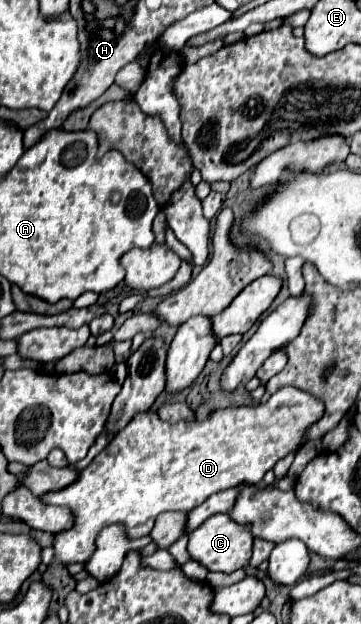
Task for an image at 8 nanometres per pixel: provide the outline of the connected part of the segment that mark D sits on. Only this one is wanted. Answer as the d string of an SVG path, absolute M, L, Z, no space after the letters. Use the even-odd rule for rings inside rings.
M285 387L271 395L267 403L253 403L241 407L219 409L203 421L193 423L165 423L157 413L145 411L133 417L133 421L121 429L111 443L89 463L87 469L79 471L77 481L59 489L57 493L45 493L39 499L47 505L63 505L73 513L73 527L67 531L53 533L53 553L65 567L71 563L85 563L95 553L97 535L113 523L125 525L125 533L131 539L139 539L151 533L157 515L165 511L191 511L201 505L213 493L239 485L239 483L261 483L265 471L273 469L277 459L285 457L289 451L299 449L303 443L305 429L323 415L323 403L313 395L299 391L295 387Z

